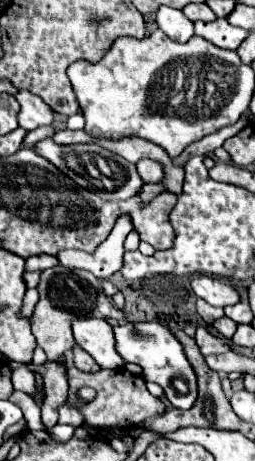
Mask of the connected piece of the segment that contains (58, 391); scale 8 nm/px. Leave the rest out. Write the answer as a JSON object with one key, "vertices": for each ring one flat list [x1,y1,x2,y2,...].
{"vertices":[[47,361,39,367,33,367,33,371,43,373,46,397,41,405,41,419,49,429,57,423,57,409,67,400,69,386,65,365,61,361]]}

